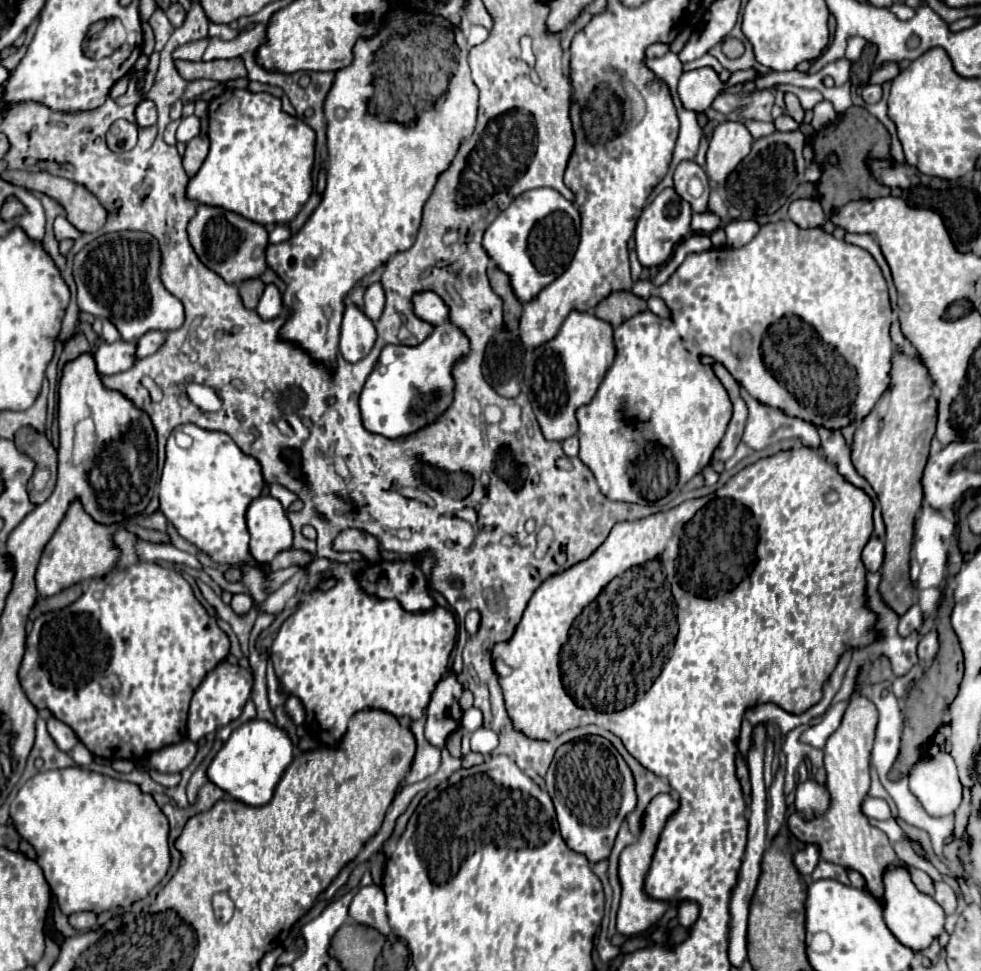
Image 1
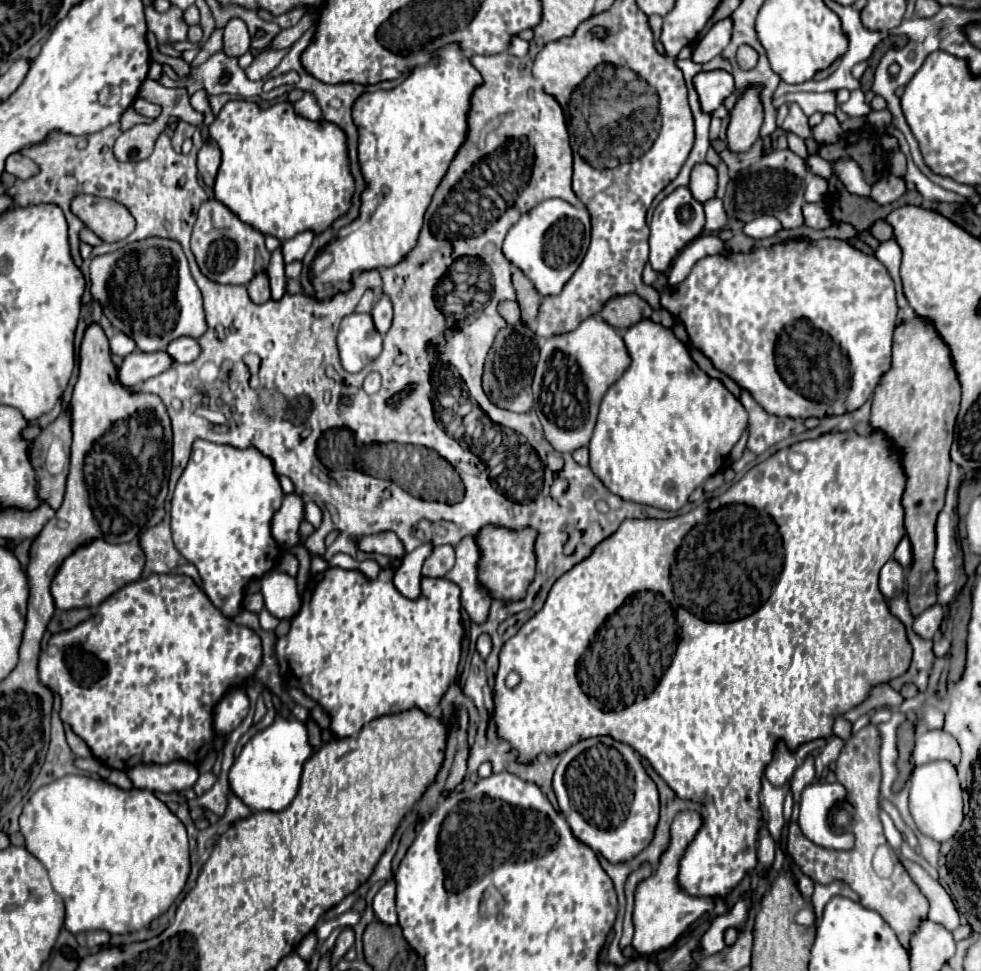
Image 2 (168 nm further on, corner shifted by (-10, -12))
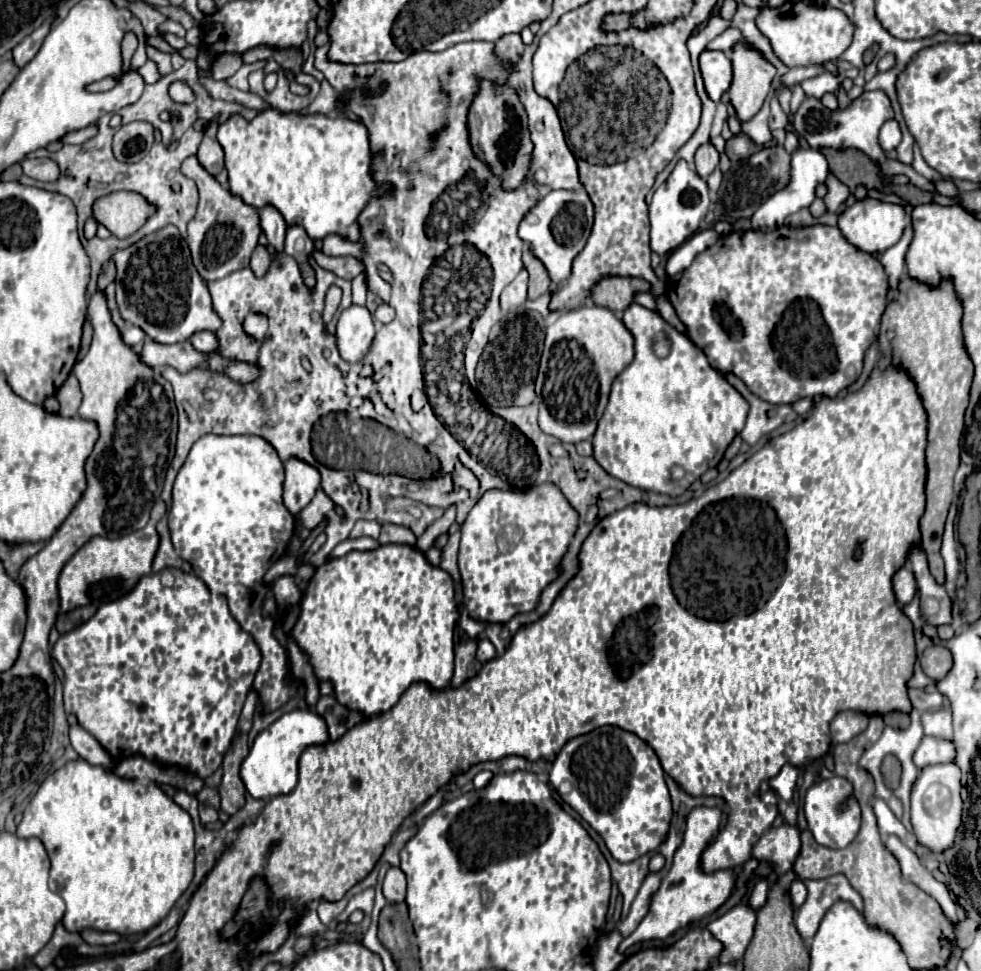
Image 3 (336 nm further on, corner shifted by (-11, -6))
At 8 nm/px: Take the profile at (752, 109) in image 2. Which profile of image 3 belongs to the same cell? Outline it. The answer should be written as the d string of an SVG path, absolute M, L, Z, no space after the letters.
M738 41L732 47L730 61L734 79L728 89L728 97L730 103L736 107L738 119L746 121L754 117L762 107L776 69L758 49L746 45L744 41Z

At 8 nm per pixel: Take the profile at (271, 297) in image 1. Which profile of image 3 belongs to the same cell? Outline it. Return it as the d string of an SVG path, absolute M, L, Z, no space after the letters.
M266 205L260 209L260 227L268 237L268 243L274 245L276 251L284 249L284 235L286 235L286 221L280 217L278 209L272 209L272 205Z

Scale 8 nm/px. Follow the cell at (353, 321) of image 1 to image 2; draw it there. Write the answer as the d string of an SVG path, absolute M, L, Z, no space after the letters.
M351 313L341 321L339 327L339 355L343 369L349 373L359 373L371 361L375 361L383 347L383 337L375 329L369 313Z

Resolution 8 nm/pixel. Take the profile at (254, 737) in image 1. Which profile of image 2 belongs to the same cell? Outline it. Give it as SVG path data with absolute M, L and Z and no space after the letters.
M275 721L253 735L229 771L231 791L255 811L283 811L295 797L303 763L313 749L307 741L307 727L301 721Z

